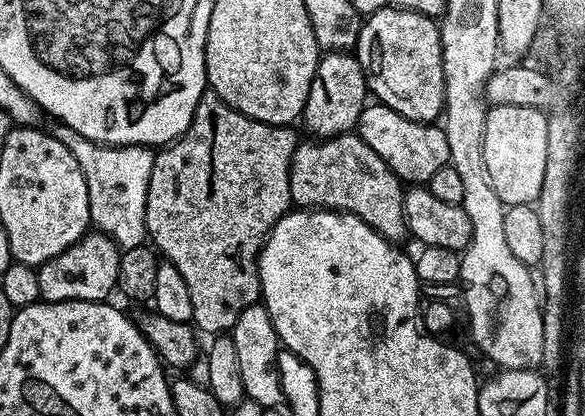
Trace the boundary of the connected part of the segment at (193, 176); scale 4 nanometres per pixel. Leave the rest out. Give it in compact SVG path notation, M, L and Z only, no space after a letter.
M212 91L203 93L192 123L175 141L154 154L147 191L147 231L153 248L180 271L192 295L193 324L203 334L233 330L240 311L259 300L258 257L262 244L281 217L291 212L290 156L300 137L289 125L260 123L224 103Z

